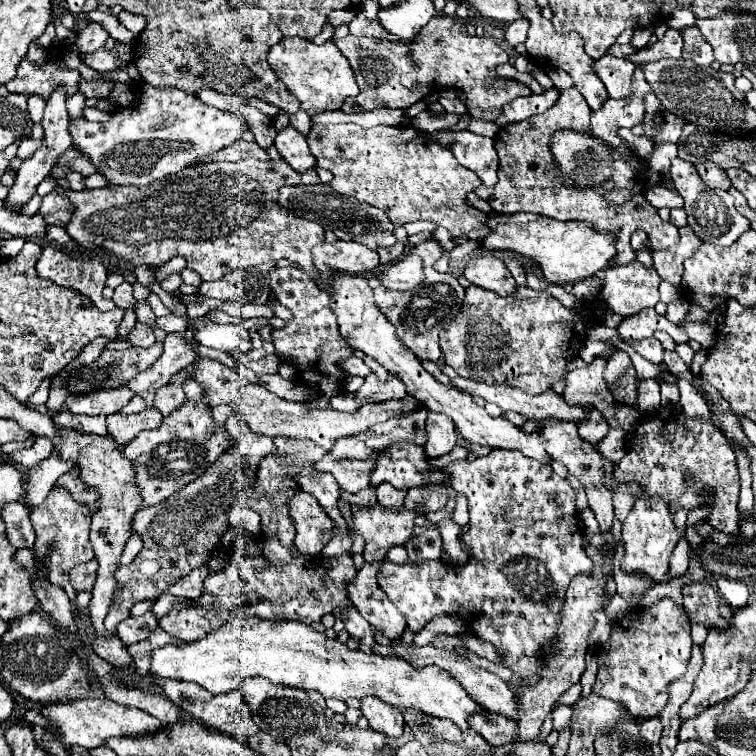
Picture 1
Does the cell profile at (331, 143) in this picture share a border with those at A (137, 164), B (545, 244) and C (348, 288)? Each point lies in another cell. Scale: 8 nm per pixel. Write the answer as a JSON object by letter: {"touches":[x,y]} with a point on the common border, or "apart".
{"A":"apart","B":{"touches":[489,226]},"C":"apart"}

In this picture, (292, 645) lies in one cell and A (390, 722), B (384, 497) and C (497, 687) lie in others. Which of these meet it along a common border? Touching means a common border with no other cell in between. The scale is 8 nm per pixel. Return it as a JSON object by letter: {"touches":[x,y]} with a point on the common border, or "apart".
{"A":{"touches":[382,701]},"B":"apart","C":{"touches":[446,671]}}

